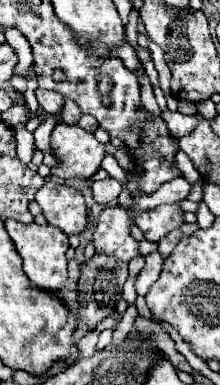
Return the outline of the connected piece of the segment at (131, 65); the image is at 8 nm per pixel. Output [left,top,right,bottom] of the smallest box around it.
[118,45,138,71]

